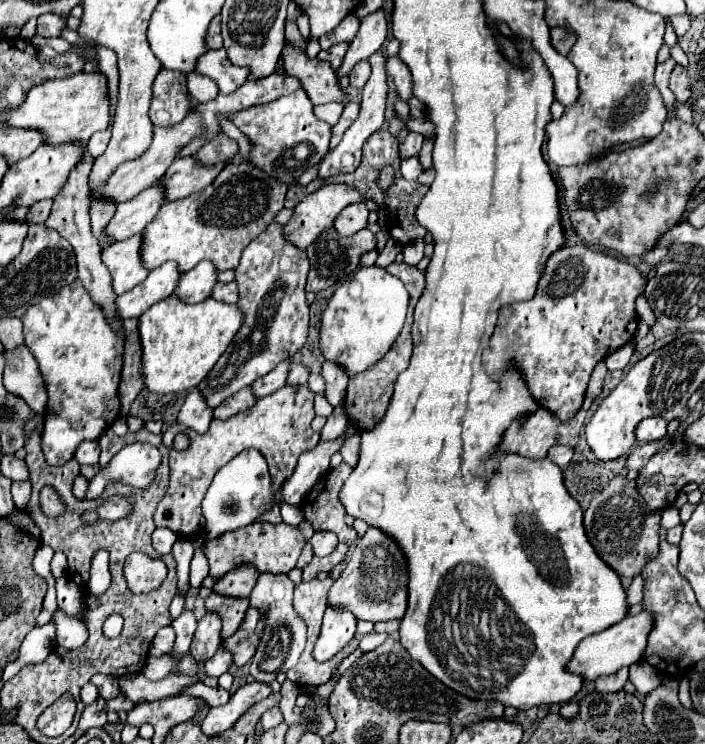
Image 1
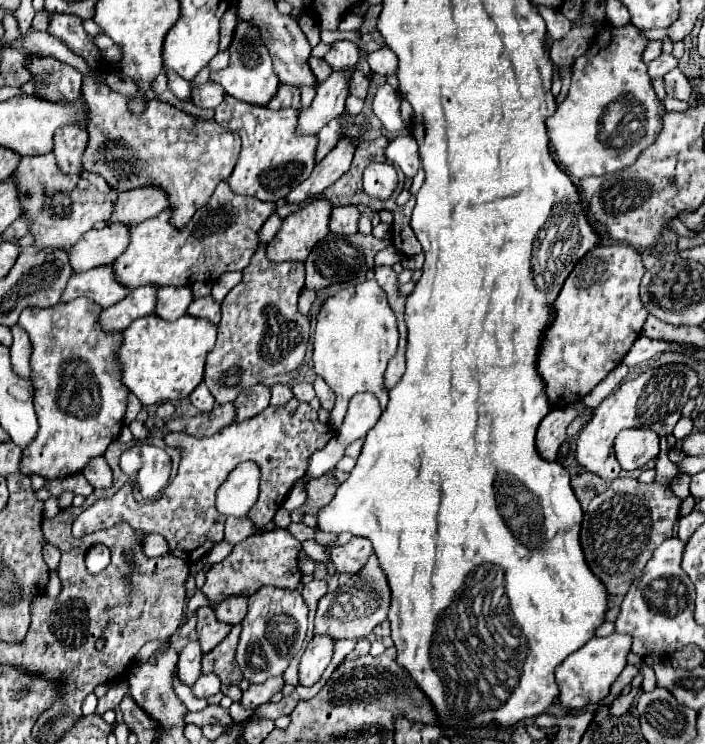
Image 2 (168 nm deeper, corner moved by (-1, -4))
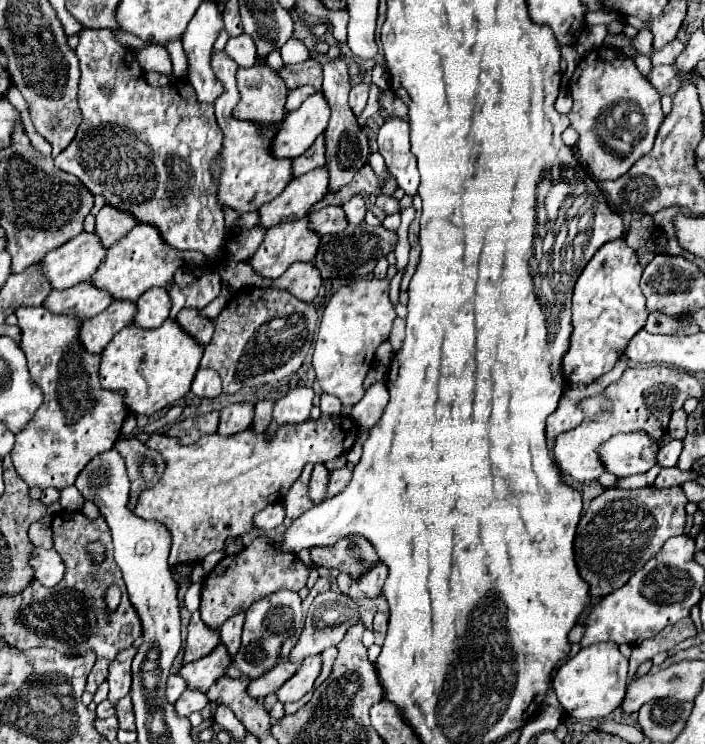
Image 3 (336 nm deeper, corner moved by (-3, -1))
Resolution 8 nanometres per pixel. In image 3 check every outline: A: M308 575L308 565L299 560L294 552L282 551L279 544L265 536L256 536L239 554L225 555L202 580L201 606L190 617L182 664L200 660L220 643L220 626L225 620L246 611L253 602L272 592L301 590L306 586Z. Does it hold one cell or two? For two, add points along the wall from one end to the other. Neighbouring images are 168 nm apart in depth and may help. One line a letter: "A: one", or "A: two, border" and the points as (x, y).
A: two, border (198, 610), (200, 617), (210, 627), (219, 629)

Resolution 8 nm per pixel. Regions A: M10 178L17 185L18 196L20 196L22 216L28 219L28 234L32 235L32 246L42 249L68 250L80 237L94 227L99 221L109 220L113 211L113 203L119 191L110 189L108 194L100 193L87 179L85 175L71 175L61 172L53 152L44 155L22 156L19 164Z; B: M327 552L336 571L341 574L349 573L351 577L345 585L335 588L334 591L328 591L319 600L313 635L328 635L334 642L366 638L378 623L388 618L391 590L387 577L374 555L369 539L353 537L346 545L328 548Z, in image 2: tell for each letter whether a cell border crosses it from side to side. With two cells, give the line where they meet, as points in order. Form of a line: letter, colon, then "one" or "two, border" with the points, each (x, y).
A: one
B: two, border (373, 554), (364, 565), (351, 576)

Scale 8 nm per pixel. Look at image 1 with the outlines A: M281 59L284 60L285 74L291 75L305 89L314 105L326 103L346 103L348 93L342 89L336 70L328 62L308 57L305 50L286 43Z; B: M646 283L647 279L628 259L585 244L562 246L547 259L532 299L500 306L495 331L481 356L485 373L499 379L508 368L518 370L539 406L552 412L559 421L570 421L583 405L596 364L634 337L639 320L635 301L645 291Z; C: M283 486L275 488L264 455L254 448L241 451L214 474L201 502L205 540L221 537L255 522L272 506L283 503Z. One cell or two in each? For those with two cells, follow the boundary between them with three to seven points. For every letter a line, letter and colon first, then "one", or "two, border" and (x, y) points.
A: one
B: one
C: one

